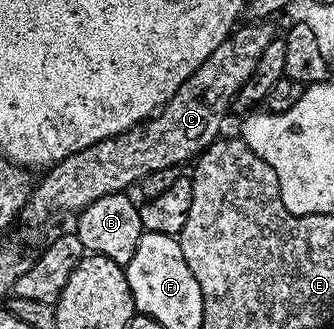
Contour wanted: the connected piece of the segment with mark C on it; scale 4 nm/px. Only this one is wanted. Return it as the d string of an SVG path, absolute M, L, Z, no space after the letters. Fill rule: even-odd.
M252 20L249 26L237 25L236 29L229 34L214 52L195 72L189 76L178 88L176 95L165 106L160 107L152 117L141 122L140 125L130 128L113 138L98 140L98 144L90 144L90 148L82 148L82 152L74 152L66 156L55 166L47 171L44 179L37 181L32 188L32 197L20 212L19 221L28 226L44 226L47 222L55 220L59 214L79 215L94 200L98 200L107 194L127 191L127 186L135 187L140 179L145 178L150 172L158 172L162 168L171 166L183 167L183 162L191 163L203 154L204 149L217 138L221 137L224 126L224 117L228 109L233 109L236 93L250 80L254 68L258 68L258 60L262 60L262 52L266 44L270 44L278 37L275 21Z

